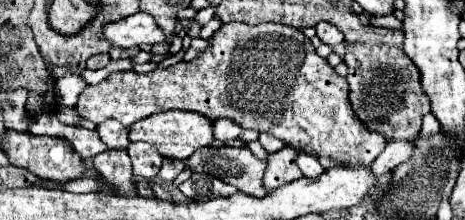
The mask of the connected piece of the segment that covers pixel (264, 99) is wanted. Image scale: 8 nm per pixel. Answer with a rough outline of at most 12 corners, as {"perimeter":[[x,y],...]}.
{"perimeter":[[226,23],[189,62],[114,73],[76,109],[124,127],[228,117],[296,151],[386,147],[300,29]]}

